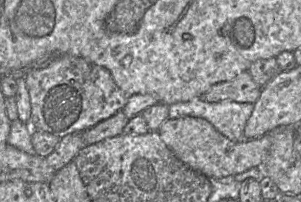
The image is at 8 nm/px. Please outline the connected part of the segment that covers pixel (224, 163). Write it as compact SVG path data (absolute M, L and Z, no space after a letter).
M192 116L168 118L159 127L158 133L181 162L209 179L217 180L263 165L271 147L271 137L268 134L255 139L233 142L216 130L207 120Z

